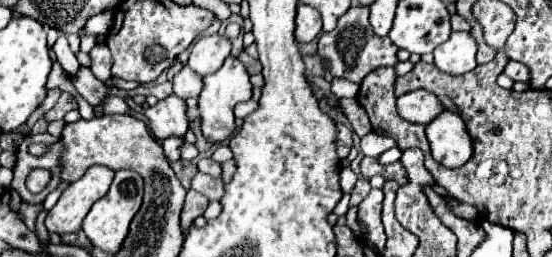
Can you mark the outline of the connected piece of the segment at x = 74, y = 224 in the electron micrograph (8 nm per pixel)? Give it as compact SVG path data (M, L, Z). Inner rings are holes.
M92 166L80 180L72 182L64 190L58 204L46 216L46 228L56 234L78 232L84 216L88 214L92 204L108 192L112 180L114 170Z

